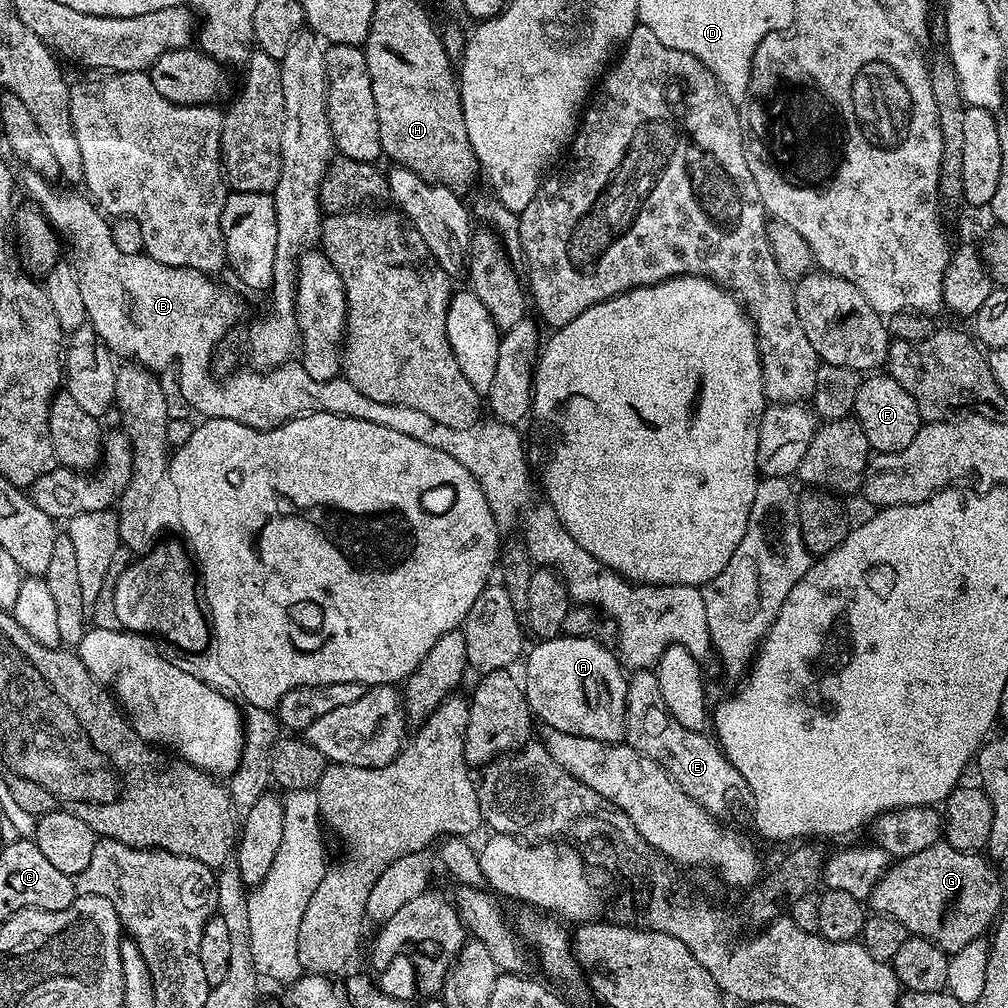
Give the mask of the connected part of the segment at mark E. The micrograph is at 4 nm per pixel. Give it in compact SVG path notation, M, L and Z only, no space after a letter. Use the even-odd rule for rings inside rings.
M636 670L627 677L628 689L626 690L626 742L638 754L646 754L646 758L654 758L666 770L672 781L678 785L682 791L694 802L698 802L701 807L715 818L723 818L732 812L732 803L736 796L745 795L748 792L748 784L742 778L740 771L729 762L717 741L709 738L703 732L686 730L674 719L674 714L666 710L666 702L662 702L662 689L658 686L658 678L655 671Z

